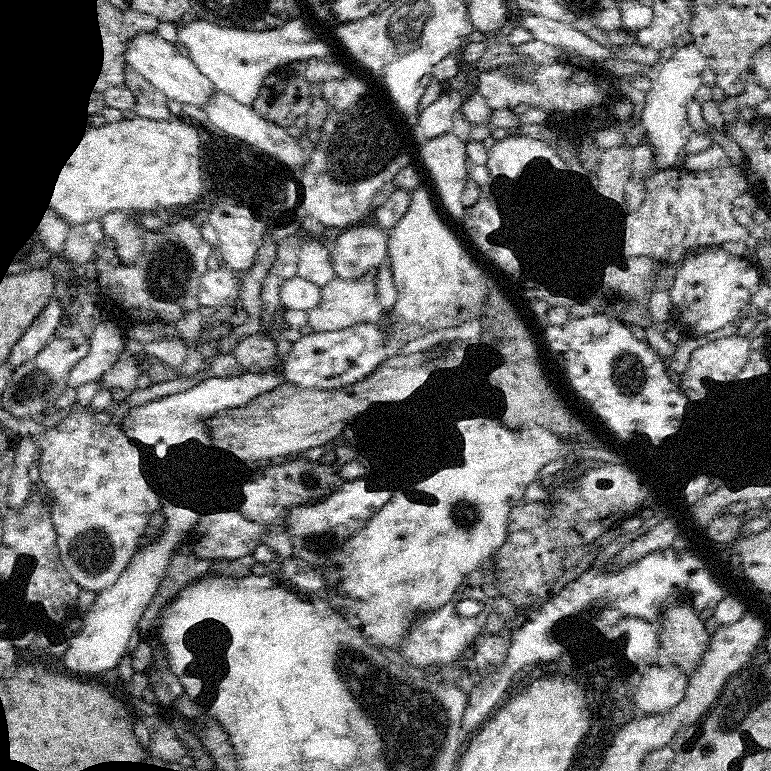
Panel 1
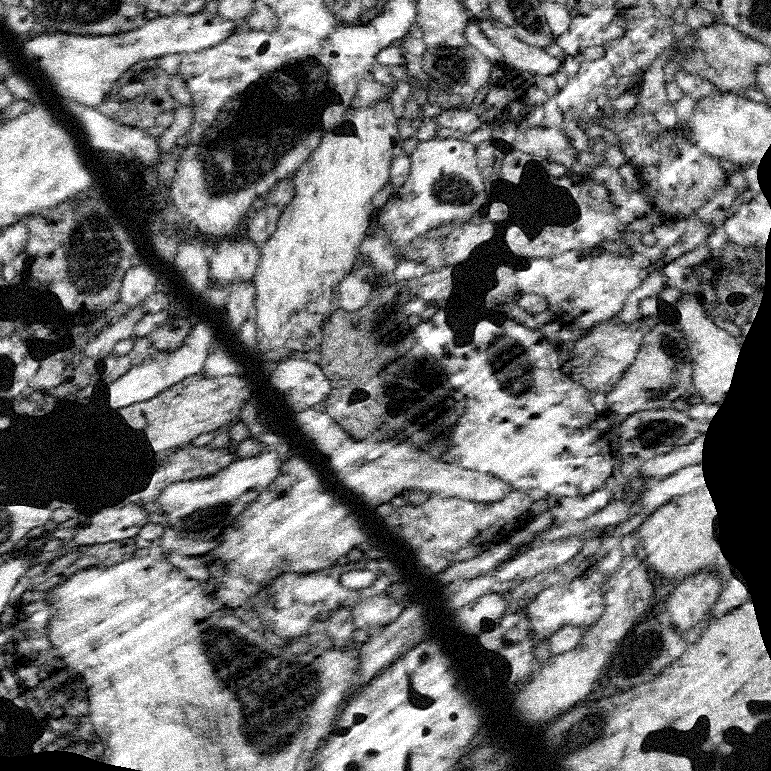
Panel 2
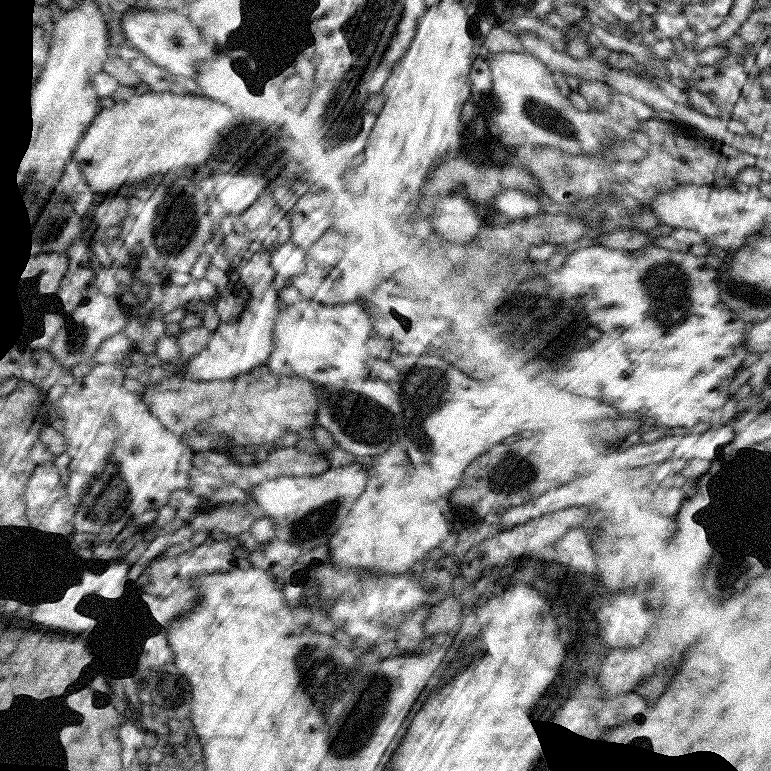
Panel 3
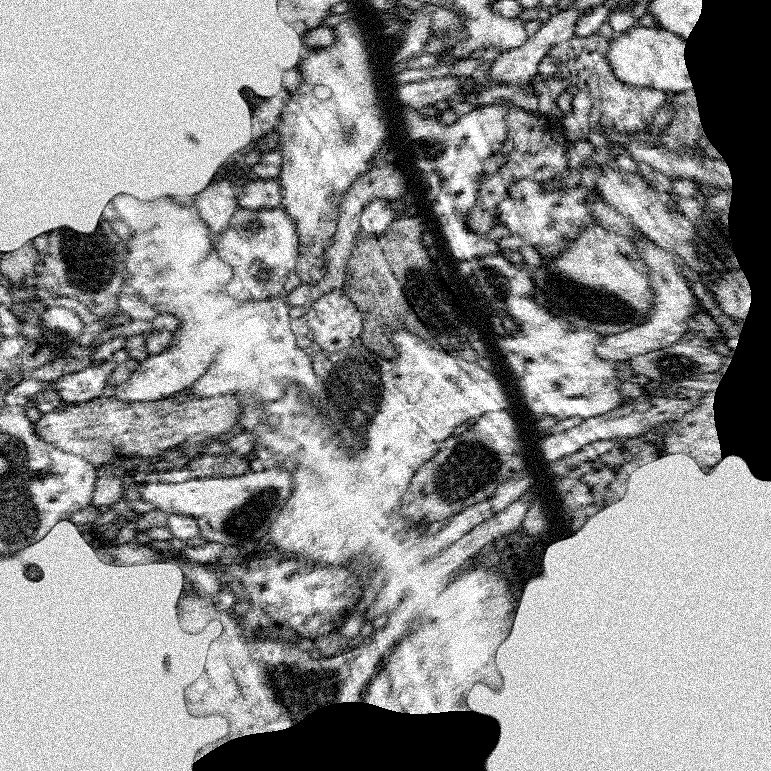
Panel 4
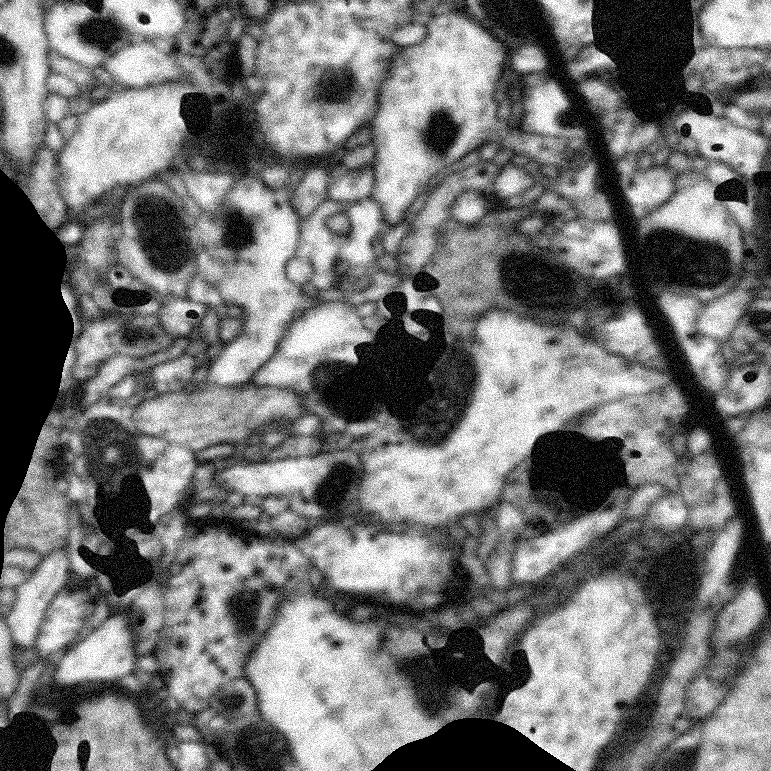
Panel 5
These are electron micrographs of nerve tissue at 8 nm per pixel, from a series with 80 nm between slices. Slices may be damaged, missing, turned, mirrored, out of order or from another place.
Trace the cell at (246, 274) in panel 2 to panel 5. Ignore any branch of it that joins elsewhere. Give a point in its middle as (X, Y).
(357, 185)

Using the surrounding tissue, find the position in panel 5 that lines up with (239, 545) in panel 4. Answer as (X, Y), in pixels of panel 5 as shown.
(325, 520)

